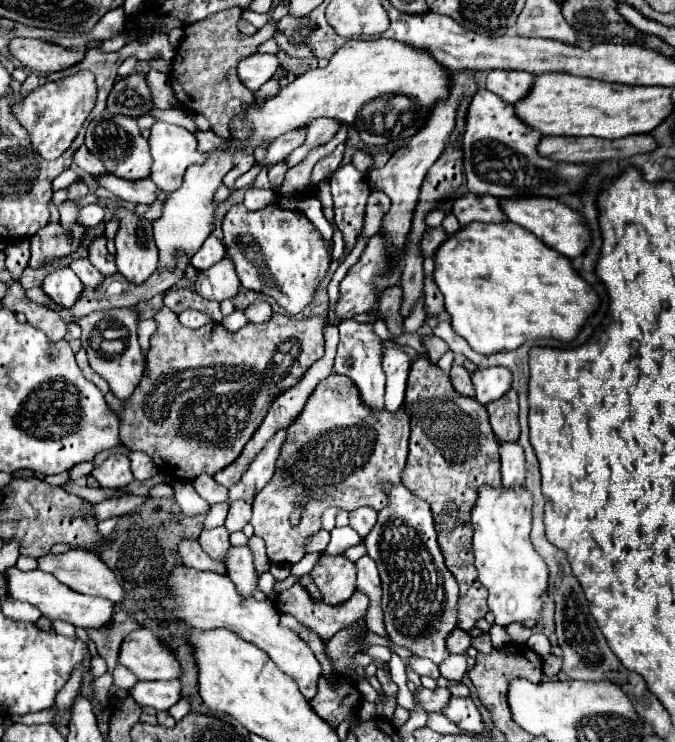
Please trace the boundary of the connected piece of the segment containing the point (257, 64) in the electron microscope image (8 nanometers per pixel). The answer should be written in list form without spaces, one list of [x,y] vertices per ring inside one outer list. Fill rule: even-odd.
[[[256,52],[238,62],[238,78],[242,80],[244,86],[248,86],[252,92],[256,92],[264,82],[268,82],[274,76],[278,66],[280,64],[274,54]]]

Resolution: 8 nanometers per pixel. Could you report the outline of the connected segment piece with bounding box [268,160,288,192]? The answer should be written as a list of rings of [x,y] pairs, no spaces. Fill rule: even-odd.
[[[282,160],[278,162],[278,164],[274,164],[274,166],[270,166],[268,168],[268,178],[270,178],[270,182],[272,182],[272,190],[274,192],[278,192],[278,186],[282,184],[282,178],[284,178],[284,174],[286,174],[286,166],[282,166]]]

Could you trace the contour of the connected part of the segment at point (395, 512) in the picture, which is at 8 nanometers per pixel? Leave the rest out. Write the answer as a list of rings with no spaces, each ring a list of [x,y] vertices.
[[[402,484],[386,486],[384,490],[390,496],[390,504],[380,510],[378,522],[368,538],[364,538],[364,544],[380,570],[386,630],[396,646],[404,646],[414,656],[440,664],[450,656],[446,638],[458,626],[458,582],[446,568],[430,506]]]

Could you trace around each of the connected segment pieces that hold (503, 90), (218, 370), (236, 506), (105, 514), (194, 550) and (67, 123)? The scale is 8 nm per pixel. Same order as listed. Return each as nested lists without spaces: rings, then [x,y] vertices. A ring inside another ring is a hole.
[[[490,70],[486,78],[486,88],[498,94],[502,100],[514,104],[518,98],[524,98],[530,90],[534,76],[524,70]]]
[[[166,306],[154,320],[158,322],[158,330],[150,338],[146,370],[132,398],[116,400],[116,396],[108,392],[106,402],[120,418],[120,438],[126,448],[146,452],[162,472],[186,480],[194,480],[200,472],[214,476],[238,458],[242,446],[246,446],[258,428],[258,422],[262,422],[266,406],[270,406],[282,390],[294,386],[294,382],[302,378],[302,370],[324,356],[322,328],[328,324],[326,318],[294,320],[284,314],[272,314],[268,322],[246,324],[238,332],[226,332],[226,328],[216,322],[190,330],[184,328],[178,322],[176,312]]]
[[[244,500],[232,502],[230,510],[228,510],[228,516],[226,516],[226,522],[224,522],[224,528],[228,532],[242,530],[250,522],[250,516],[252,516],[252,506],[250,504],[246,504]]]
[[[128,496],[128,498],[104,500],[104,502],[94,506],[94,518],[98,522],[102,522],[102,520],[108,520],[108,518],[114,518],[114,516],[122,516],[122,514],[138,508],[144,500],[146,500],[146,496]]]
[[[182,538],[178,544],[178,554],[186,566],[192,566],[196,570],[206,570],[206,572],[216,572],[216,574],[226,572],[222,562],[214,562],[212,558],[208,558],[206,552],[202,552],[198,538]]]
[[[80,70],[68,78],[38,86],[20,104],[14,106],[14,116],[30,134],[30,142],[40,152],[40,156],[52,160],[72,144],[84,120],[92,112],[94,102],[96,102],[94,74],[90,74],[90,70]]]

